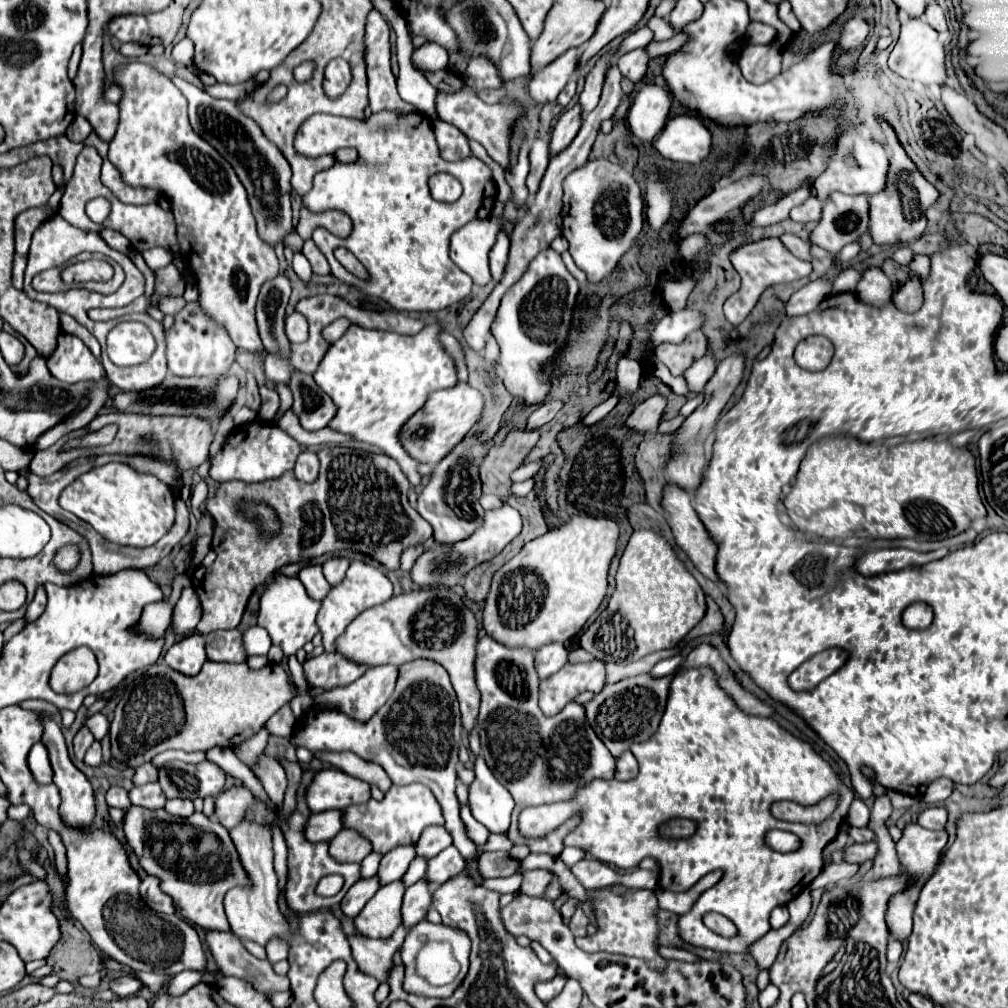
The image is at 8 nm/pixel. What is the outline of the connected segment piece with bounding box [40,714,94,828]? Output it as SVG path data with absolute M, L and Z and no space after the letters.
M44 714L40 716L40 722L44 724L42 742L44 742L44 746L48 748L48 754L50 754L50 764L52 764L52 770L54 770L54 784L58 786L60 796L62 796L60 816L68 826L88 828L88 826L92 826L92 820L94 820L94 792L92 792L92 786L90 786L88 778L72 764L72 760L68 756L68 750L66 750L62 730L58 728L58 724L52 718L44 716Z

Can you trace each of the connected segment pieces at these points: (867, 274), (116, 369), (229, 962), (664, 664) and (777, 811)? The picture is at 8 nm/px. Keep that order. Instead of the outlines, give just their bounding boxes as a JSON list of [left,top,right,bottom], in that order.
[[858,268,892,306],[102,338,168,392],[208,932,288,994],[652,655,683,676],[770,794,836,822]]

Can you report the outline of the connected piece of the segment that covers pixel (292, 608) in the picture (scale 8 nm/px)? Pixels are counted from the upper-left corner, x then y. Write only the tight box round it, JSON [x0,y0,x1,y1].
[258,572,320,656]

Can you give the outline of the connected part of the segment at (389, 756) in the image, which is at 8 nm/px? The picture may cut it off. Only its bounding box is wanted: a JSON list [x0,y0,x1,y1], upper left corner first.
[290,658,476,862]

